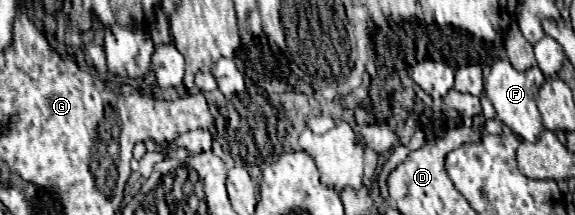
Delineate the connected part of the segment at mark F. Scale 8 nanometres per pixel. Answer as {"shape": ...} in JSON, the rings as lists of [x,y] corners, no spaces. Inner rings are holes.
{"shape":[[[496,61],[492,65],[492,73],[484,83],[484,93],[492,101],[498,113],[498,119],[526,141],[536,141],[540,131],[544,129],[540,111],[536,107],[536,91],[538,91],[538,83],[536,83],[534,71],[532,69],[516,71],[508,61]]]}

